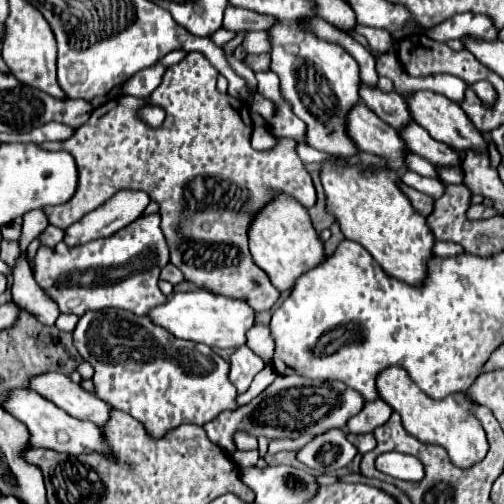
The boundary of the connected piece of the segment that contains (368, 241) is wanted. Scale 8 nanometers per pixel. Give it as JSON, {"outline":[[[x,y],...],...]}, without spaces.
{"outline":[[[322,165],[322,185],[328,195],[328,211],[336,215],[342,233],[360,243],[386,275],[406,283],[420,285],[428,275],[428,261],[434,257],[434,235],[426,225],[426,219],[418,215],[408,197],[396,187],[398,175],[390,169],[360,169],[360,167],[336,167]]]}

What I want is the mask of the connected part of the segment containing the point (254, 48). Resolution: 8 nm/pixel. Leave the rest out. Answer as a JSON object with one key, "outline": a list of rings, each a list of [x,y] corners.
{"outline":[[[248,33],[242,47],[246,49],[246,53],[268,53],[270,51],[270,35],[268,33]]]}

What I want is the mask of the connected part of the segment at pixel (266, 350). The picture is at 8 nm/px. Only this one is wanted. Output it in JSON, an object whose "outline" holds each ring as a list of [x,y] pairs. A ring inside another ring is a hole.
{"outline":[[[254,325],[252,331],[248,331],[248,341],[246,345],[258,355],[262,357],[264,363],[272,363],[272,351],[274,351],[274,343],[270,337],[268,327],[264,325]]]}

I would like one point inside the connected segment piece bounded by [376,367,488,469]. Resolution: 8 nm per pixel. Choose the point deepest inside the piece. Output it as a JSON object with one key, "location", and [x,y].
{"location":[450,422]}

